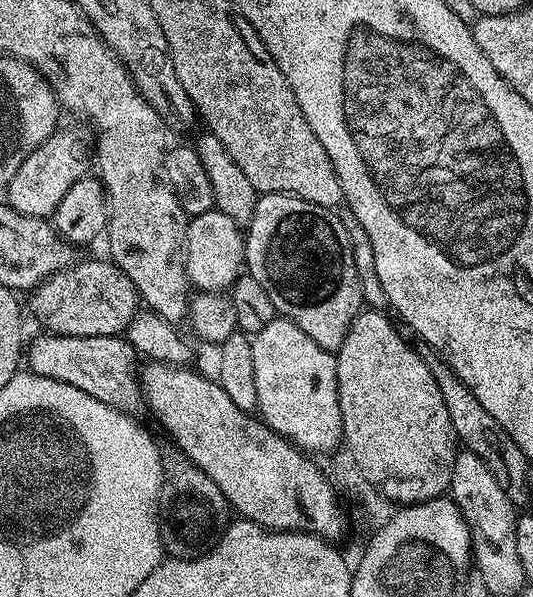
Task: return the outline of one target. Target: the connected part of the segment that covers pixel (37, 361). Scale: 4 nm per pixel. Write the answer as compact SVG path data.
M40 335L27 345L27 369L35 375L68 383L87 391L95 399L113 405L122 411L133 411L142 404L141 382L138 370L133 369L135 354L124 336L116 337L58 337Z

